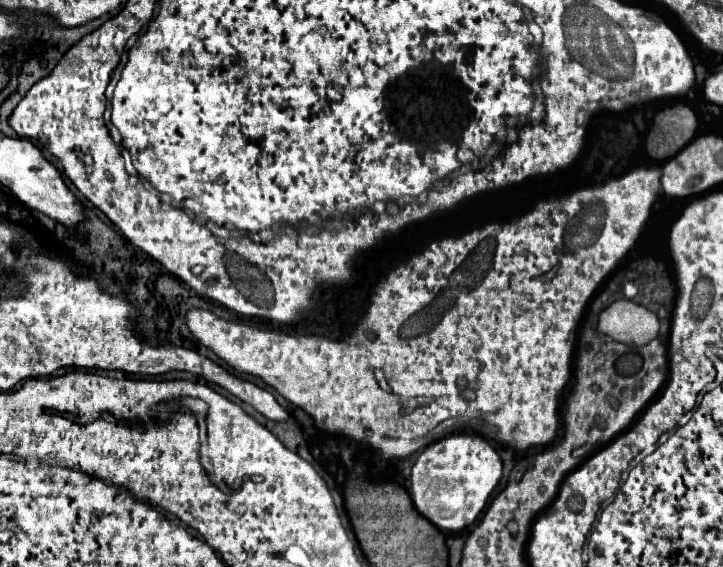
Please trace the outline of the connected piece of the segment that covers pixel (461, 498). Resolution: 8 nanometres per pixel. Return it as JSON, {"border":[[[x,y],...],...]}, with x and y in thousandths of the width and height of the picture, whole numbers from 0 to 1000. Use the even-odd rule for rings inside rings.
{"border":[[[658,765],[620,769],[592,787],[570,825],[567,875],[573,896],[609,935],[639,935],[658,921],[694,843],[694,811],[686,794]]]}

